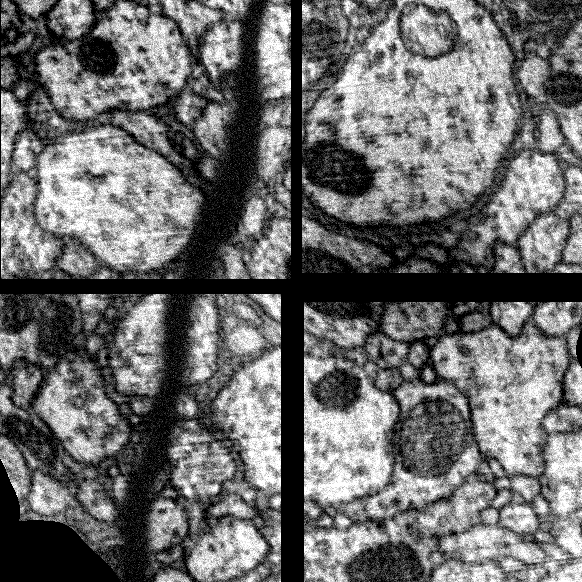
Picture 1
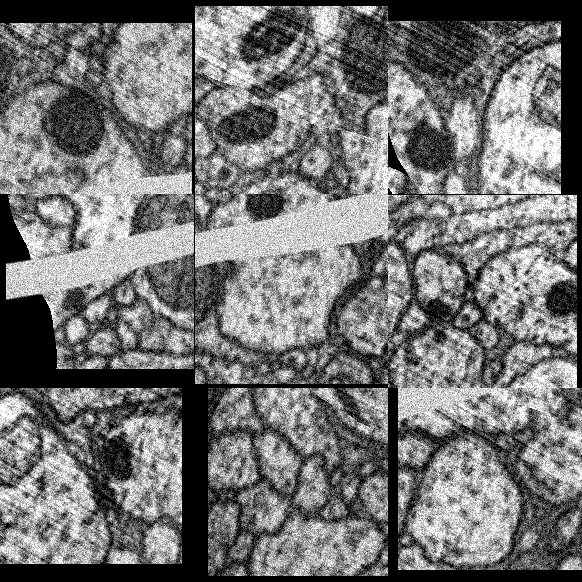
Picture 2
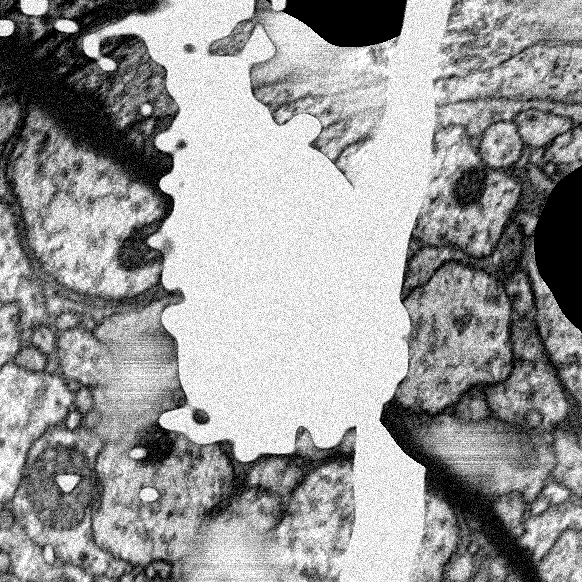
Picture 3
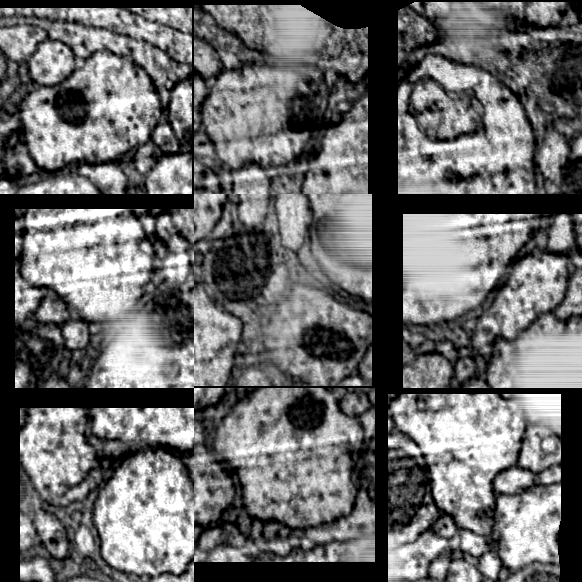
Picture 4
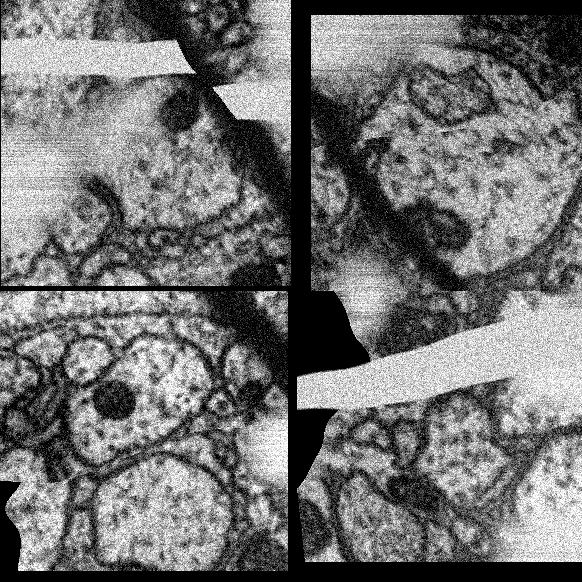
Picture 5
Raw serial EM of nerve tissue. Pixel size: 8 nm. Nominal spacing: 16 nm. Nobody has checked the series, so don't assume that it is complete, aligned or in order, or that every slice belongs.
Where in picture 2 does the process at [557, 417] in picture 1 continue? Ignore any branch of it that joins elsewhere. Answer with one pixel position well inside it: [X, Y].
[57, 211]

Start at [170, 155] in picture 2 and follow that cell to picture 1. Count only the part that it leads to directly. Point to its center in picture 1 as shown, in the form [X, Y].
[95, 299]

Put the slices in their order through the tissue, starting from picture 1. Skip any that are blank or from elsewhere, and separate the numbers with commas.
1, 3, 4, 5, 2

